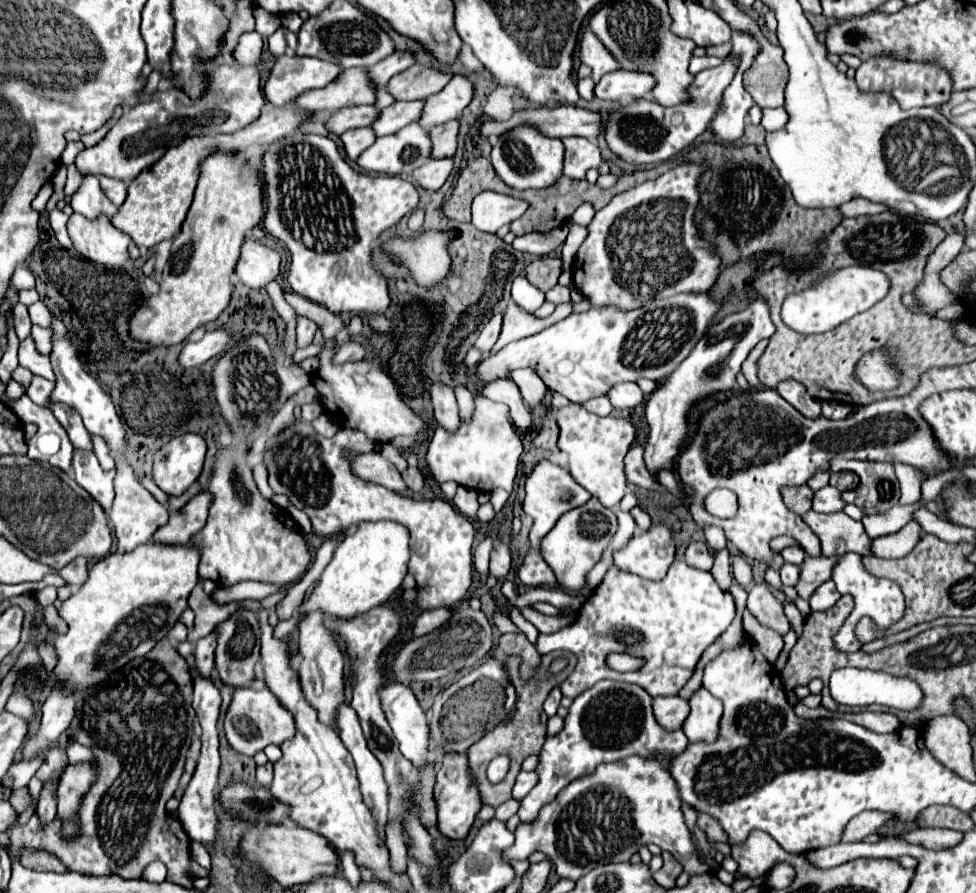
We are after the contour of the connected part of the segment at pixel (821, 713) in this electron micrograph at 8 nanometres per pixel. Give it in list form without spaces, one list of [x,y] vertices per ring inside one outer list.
[[[797,703],[797,705],[795,705],[795,713],[797,713],[797,717],[801,717],[801,719],[819,719],[819,717],[833,719],[833,717],[841,717],[841,715],[837,715],[837,713],[833,713],[833,711],[827,711],[827,709],[823,709],[823,707],[809,709],[809,707],[801,705],[801,703]]]

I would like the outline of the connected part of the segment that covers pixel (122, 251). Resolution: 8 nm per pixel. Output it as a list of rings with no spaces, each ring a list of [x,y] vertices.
[[[73,213],[67,223],[73,247],[87,259],[105,265],[107,269],[129,267],[127,243],[131,241],[125,233],[115,229],[107,217],[89,221],[81,213]]]

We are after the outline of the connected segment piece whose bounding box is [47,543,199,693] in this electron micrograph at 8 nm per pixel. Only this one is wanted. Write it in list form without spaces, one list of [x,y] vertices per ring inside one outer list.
[[[145,543],[131,553],[111,553],[99,559],[89,571],[89,579],[75,591],[59,609],[59,617],[67,623],[67,633],[49,631],[47,643],[57,653],[57,665],[53,669],[53,679],[65,683],[75,693],[81,693],[89,685],[97,685],[109,677],[109,673],[121,669],[131,659],[145,655],[155,647],[157,641],[165,639],[169,629],[177,623],[179,615],[187,609],[187,599],[197,585],[197,565],[199,551],[195,547],[171,547]]]

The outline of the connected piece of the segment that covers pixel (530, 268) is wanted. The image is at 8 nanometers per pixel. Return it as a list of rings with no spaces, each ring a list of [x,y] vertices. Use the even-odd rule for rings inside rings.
[[[541,257],[541,259],[531,261],[525,267],[527,281],[541,291],[553,289],[557,285],[559,275],[561,275],[561,259],[559,257]]]

